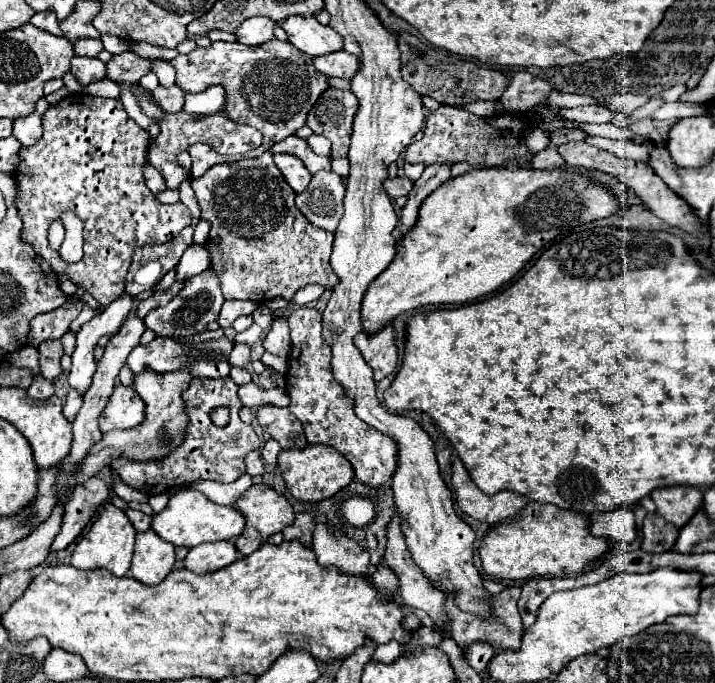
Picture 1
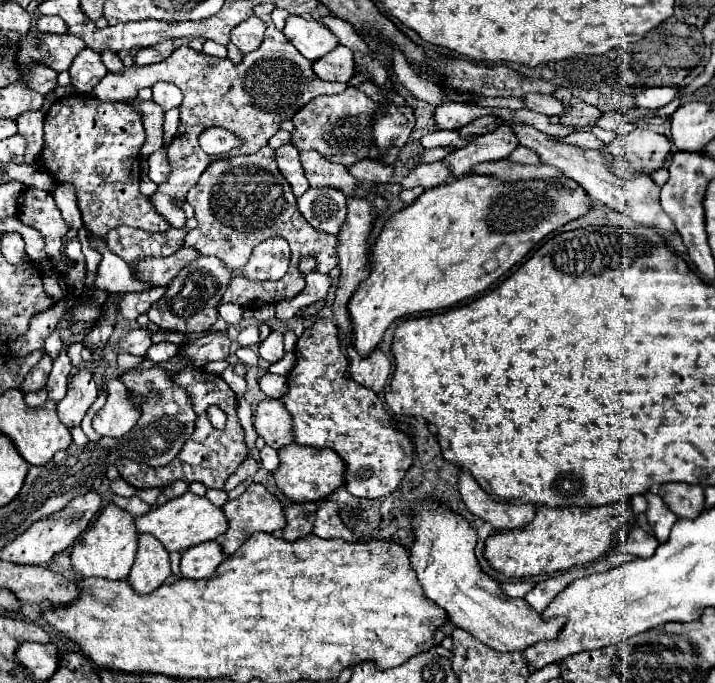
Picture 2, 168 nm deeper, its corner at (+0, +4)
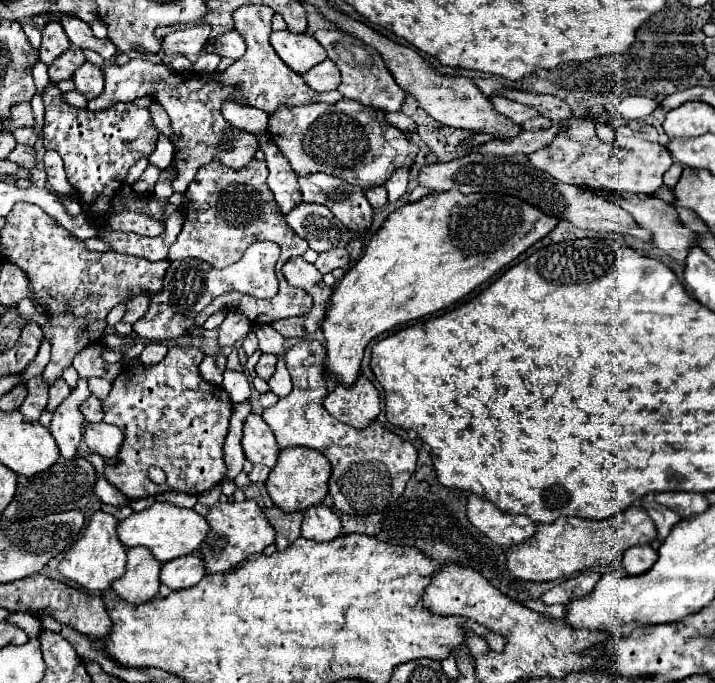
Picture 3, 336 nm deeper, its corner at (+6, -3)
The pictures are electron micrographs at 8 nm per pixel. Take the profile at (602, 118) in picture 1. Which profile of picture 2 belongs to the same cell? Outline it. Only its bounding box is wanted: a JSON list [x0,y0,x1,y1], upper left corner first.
[522,93,564,117]

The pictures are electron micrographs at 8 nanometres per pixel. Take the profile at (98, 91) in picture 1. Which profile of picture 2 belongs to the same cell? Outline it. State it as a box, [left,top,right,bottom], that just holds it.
[130,99,164,159]

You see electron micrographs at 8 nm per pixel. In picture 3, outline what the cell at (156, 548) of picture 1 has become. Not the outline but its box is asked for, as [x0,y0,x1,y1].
[112,548,162,604]

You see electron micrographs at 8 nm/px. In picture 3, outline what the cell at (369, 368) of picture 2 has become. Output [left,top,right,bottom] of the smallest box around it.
[324,374,380,428]

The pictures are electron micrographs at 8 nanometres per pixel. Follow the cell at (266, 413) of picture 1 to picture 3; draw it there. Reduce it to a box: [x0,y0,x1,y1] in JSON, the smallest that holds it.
[242,414,280,466]

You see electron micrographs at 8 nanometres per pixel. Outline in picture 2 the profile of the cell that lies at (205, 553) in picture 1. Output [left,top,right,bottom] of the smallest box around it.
[180,541,222,579]

